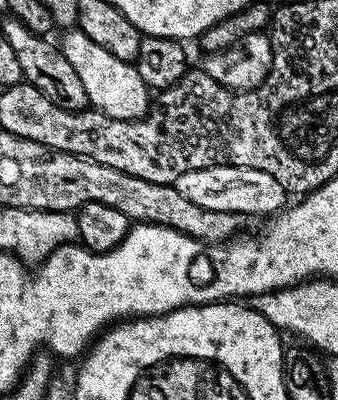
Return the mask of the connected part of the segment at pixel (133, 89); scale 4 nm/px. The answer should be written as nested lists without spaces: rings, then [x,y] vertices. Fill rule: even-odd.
[[[69,31],[59,41],[61,53],[75,67],[75,75],[79,75],[83,83],[83,91],[87,91],[89,105],[99,113],[105,113],[112,121],[138,121],[151,108],[151,90],[143,83],[136,64],[115,59],[111,51],[99,47],[99,43],[91,43],[87,35],[80,31]]]

